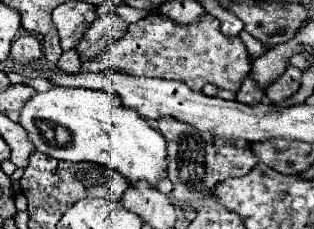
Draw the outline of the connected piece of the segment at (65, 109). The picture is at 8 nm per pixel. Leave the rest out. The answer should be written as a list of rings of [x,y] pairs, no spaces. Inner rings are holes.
[[[52,87],[46,93],[36,93],[30,97],[20,111],[20,125],[26,129],[28,139],[34,143],[36,151],[46,153],[54,159],[64,161],[92,161],[108,165],[110,169],[124,175],[128,181],[150,181],[156,187],[156,181],[162,173],[166,173],[166,141],[162,133],[158,133],[146,119],[142,119],[136,111],[124,109],[120,97],[108,91],[92,91],[92,89],[74,89],[74,87]]]

